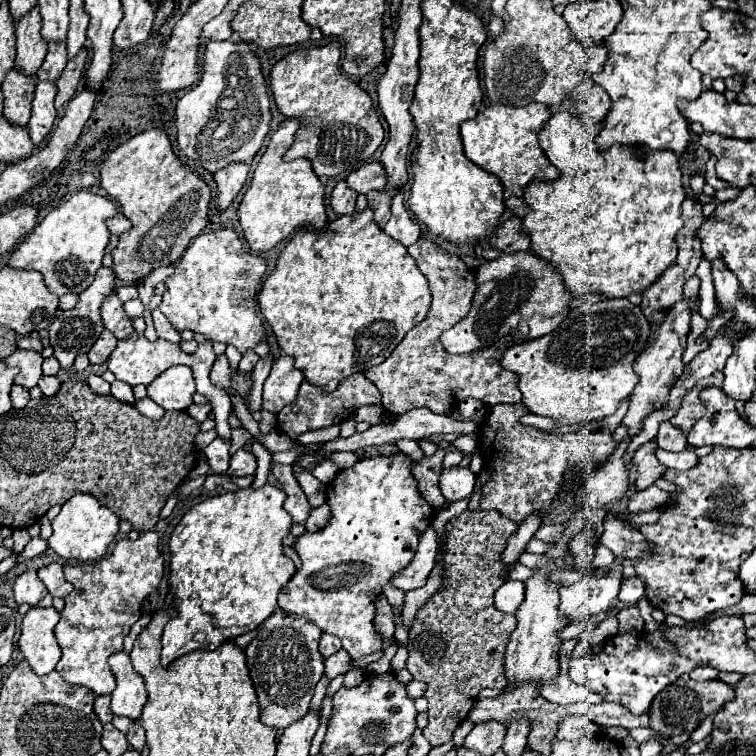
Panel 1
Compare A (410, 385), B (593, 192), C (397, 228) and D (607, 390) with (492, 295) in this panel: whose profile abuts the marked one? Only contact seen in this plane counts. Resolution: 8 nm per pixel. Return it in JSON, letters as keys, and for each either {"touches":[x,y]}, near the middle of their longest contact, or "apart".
{"A":{"touches":[465,316]},"B":{"touches":[557,271]},"C":"apart","D":{"touches":[542,335]}}

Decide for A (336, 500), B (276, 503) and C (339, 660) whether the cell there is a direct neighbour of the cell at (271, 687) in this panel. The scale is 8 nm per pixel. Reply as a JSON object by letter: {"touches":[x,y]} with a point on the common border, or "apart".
{"A":{"touches":[301,616]},"B":{"touches":[268,617]},"C":{"touches":[324,667]}}

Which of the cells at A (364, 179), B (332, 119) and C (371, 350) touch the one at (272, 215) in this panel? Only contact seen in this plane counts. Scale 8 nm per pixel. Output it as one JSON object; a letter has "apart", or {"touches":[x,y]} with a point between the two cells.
{"A":"apart","B":{"touches":[299,157]},"C":{"touches":[309,228]}}

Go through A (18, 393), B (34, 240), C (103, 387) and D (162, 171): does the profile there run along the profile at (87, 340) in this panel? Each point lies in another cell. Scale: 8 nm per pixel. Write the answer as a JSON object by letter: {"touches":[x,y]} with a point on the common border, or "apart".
{"A":"apart","B":{"touches":[91,282]},"C":"apart","D":{"touches":[115,272]}}

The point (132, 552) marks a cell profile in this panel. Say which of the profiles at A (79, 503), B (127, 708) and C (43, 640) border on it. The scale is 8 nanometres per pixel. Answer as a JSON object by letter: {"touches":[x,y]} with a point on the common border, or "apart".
{"A":{"touches":[91,562]},"B":{"touches":[111,670]},"C":{"touches":[56,641]}}

